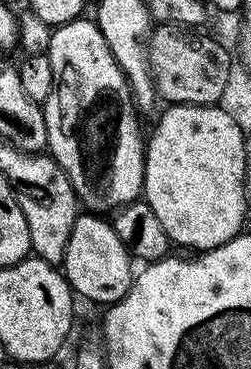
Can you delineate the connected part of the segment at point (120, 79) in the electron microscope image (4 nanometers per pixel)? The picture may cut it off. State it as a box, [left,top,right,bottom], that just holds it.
[42,19,145,214]

